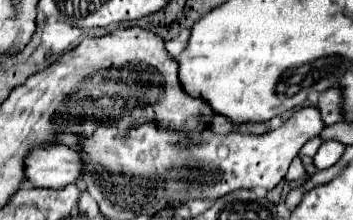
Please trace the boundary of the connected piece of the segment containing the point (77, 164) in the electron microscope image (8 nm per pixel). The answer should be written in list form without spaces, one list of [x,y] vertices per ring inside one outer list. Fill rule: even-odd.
[[[41,145],[31,149],[25,157],[25,177],[23,181],[33,187],[61,189],[81,179],[83,163],[81,153],[69,149],[67,145]]]

